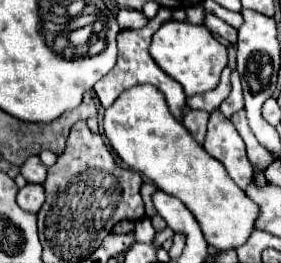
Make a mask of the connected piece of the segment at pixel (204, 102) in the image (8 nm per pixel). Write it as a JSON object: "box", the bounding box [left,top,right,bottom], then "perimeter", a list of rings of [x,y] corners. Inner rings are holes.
{"box":[187,66,231,112],"perimeter":[[[226,66],[221,74],[221,82],[217,88],[213,88],[211,92],[207,94],[201,94],[201,96],[193,96],[193,98],[187,98],[187,106],[189,108],[201,108],[201,110],[207,110],[207,112],[213,112],[221,106],[221,102],[229,96],[231,92],[231,68]]]}

